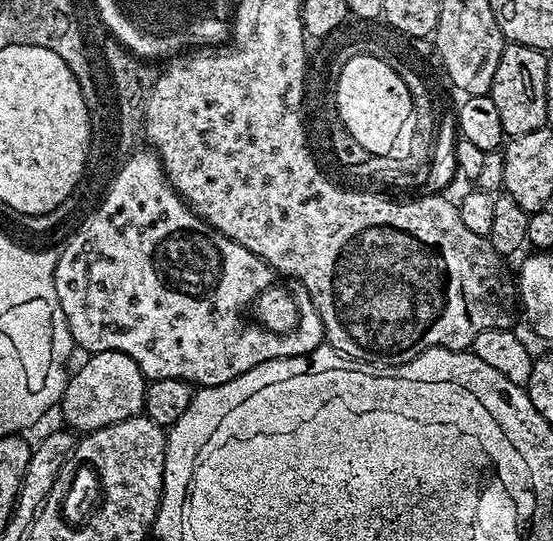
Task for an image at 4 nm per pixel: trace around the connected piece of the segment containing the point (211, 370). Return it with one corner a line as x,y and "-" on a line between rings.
135,151
127,158
123,168
114,176
101,197
102,205
87,218
82,224
82,229
71,238
66,244
63,252
57,253
58,261
54,267
54,285
56,286
56,298
60,298
60,310
64,310
64,318
70,327
70,339
75,345
87,348
87,353
95,352
123,352
128,354
140,366
140,370
146,375
147,381
159,380
160,378
180,378
188,381
189,384
204,388
215,388
264,362
279,360
285,356
303,356
312,350
323,347
324,337
322,334
322,323
316,306
307,303
301,309
297,327
291,332
283,334
270,332
257,322
245,320
242,315
255,303
255,300
263,291
275,283
276,273
269,268
265,262
252,250
240,246
240,242
232,242
232,238
221,237
222,252
214,252
214,240
216,233
206,221
201,220
194,209
178,195
178,192
170,185
166,172
162,168
162,162
154,155
153,151

